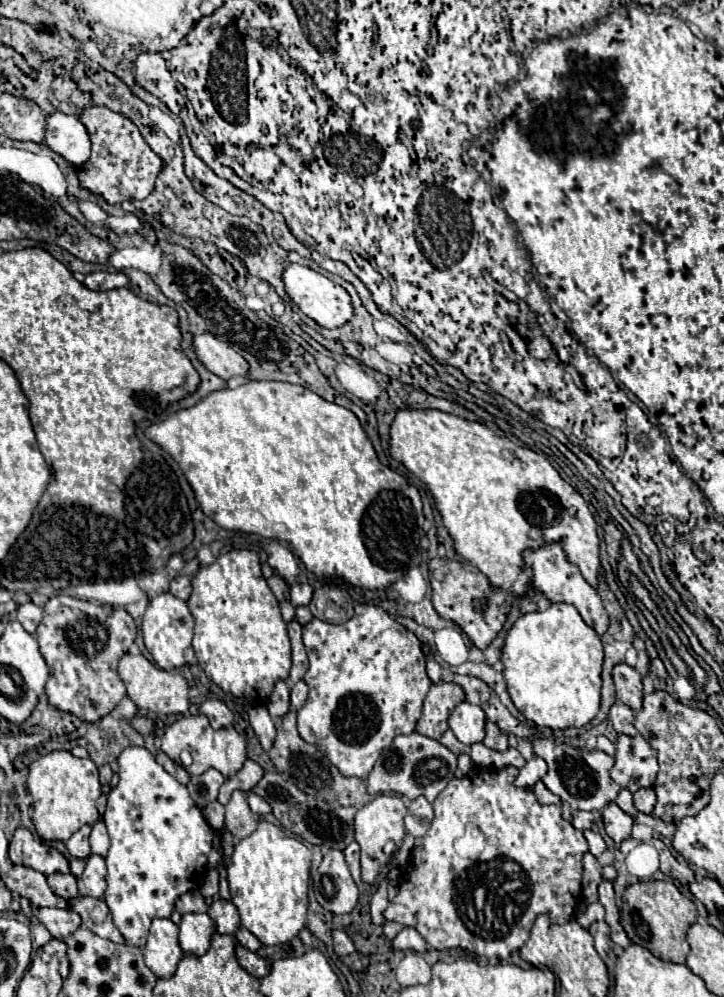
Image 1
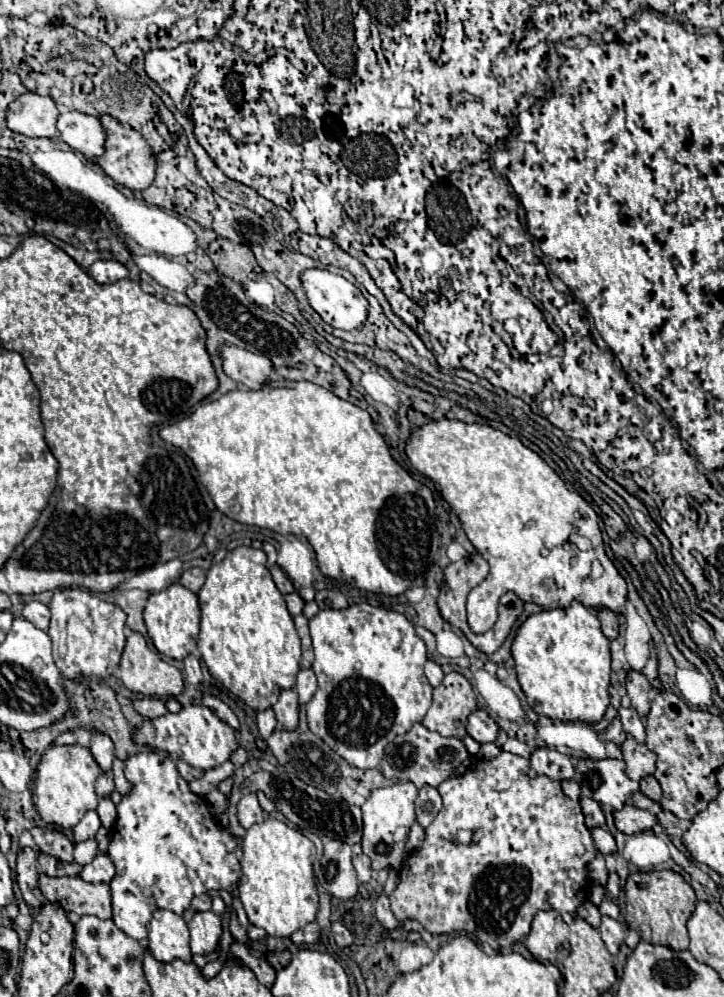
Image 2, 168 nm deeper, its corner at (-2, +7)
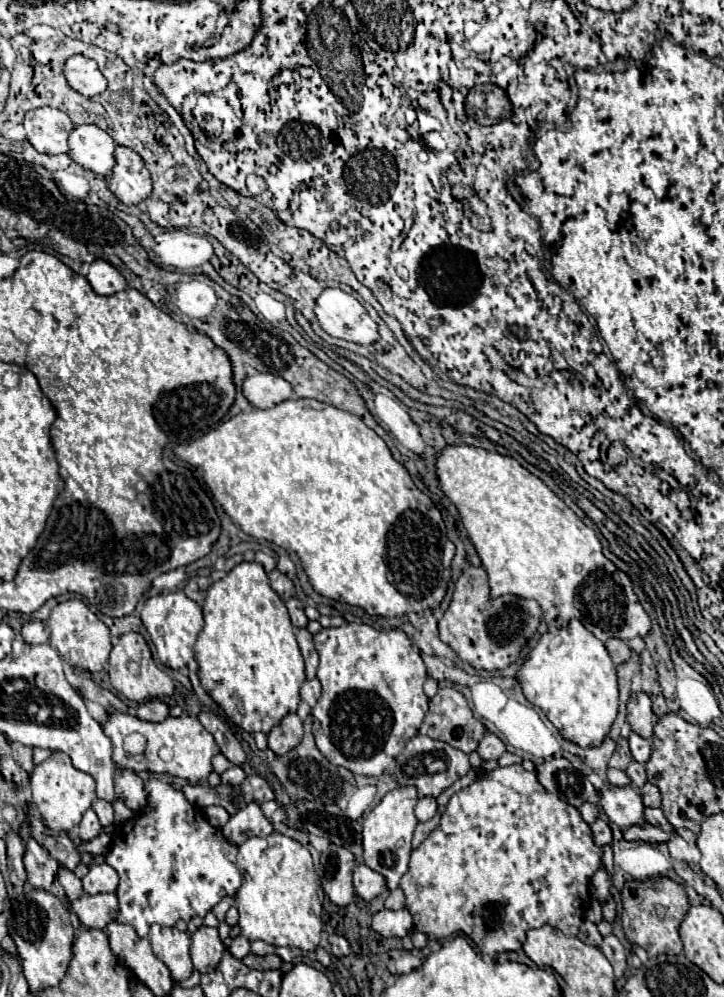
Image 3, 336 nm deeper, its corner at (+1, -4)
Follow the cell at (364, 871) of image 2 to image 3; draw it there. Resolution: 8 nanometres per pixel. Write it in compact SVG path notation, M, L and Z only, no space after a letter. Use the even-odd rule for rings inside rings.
M357 865L353 873L353 885L357 895L361 895L365 901L373 901L387 889L385 879L379 873L371 871L367 865Z

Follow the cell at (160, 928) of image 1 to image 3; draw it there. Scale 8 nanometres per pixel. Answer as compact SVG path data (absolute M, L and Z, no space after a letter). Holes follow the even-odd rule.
M151 925L149 941L151 941L155 957L167 965L173 979L177 981L189 979L193 971L193 963L189 955L191 939L185 931L179 931L175 927Z

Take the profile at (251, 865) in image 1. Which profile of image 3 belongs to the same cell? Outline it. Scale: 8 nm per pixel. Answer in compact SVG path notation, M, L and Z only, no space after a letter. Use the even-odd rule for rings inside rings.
M281 833L253 837L239 847L237 869L243 875L243 885L237 891L241 935L249 941L259 939L269 945L315 951L323 933L323 907L317 892L319 878L307 847Z

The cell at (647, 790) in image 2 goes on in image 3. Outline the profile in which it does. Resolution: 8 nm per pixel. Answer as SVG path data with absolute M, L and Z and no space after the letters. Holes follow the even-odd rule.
M645 783L645 785L639 789L639 793L641 793L641 797L643 797L645 807L661 807L659 789L657 789L653 783Z

